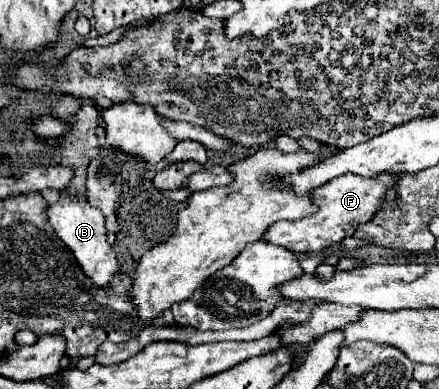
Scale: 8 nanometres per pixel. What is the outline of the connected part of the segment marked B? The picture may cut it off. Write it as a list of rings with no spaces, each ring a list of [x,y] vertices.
[[[61,195],[61,199],[55,205],[49,205],[47,209],[49,223],[55,227],[55,233],[59,233],[59,239],[73,251],[77,263],[81,265],[83,273],[97,285],[97,287],[107,287],[111,279],[121,273],[121,265],[117,259],[115,249],[107,243],[107,233],[105,233],[105,217],[99,209],[91,207],[83,197],[69,197]]]

